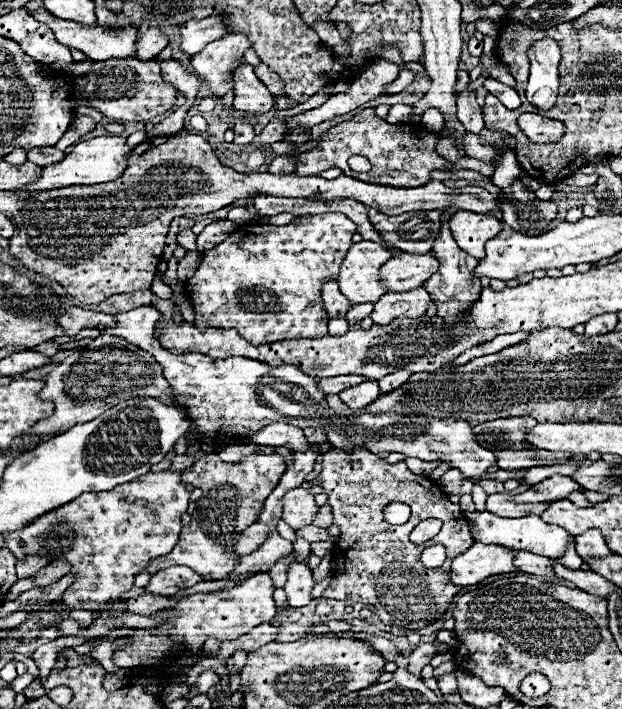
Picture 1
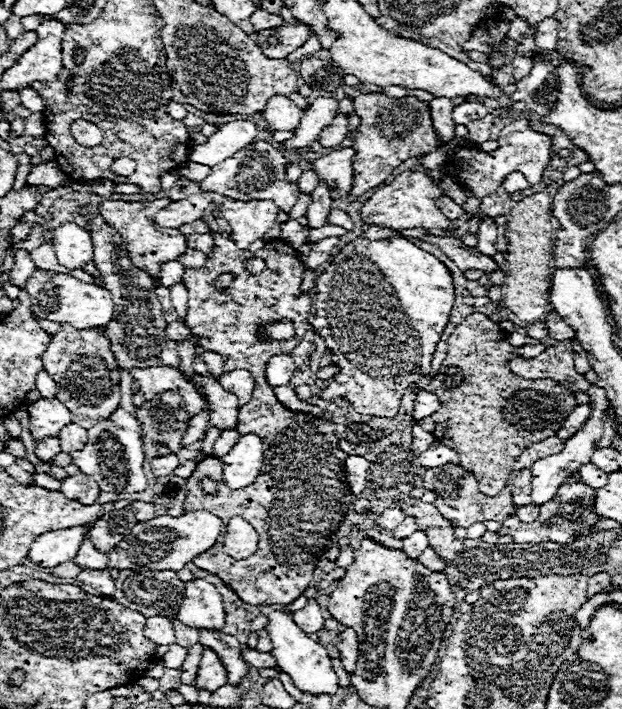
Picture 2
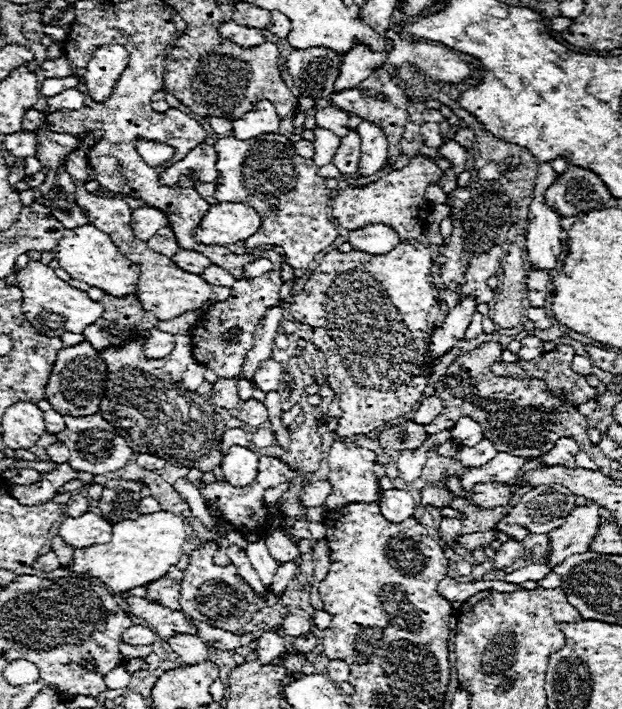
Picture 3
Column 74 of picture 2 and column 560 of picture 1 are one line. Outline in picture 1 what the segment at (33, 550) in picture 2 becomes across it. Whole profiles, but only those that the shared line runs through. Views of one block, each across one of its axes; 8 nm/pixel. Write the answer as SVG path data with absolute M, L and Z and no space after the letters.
M488 510L484 512L468 512L466 514L472 538L476 542L484 542L484 544L498 544L498 546L508 546L514 550L526 550L532 554L540 554L540 556L548 556L548 558L560 558L566 550L568 544L568 532L556 524L546 524L540 516L536 514L528 514L522 518L504 518L504 516L496 516Z

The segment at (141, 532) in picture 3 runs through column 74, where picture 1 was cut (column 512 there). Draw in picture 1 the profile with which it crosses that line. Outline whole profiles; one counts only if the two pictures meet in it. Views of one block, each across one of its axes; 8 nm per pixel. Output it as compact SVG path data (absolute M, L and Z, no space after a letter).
M474 542L464 554L452 560L450 578L458 586L474 586L496 574L518 572L518 568L514 566L514 558L516 550Z

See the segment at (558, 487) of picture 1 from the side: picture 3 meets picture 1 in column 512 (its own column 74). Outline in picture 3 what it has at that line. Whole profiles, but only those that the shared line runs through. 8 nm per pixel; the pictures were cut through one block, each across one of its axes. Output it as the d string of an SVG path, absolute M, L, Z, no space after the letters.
M74 494L68 500L68 516L78 516L86 512L88 512L88 498L84 498L82 494Z

